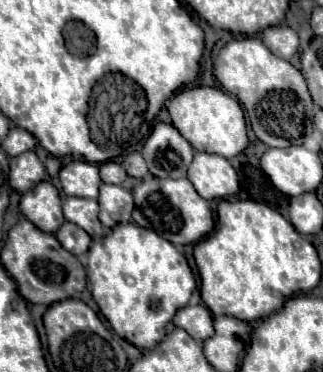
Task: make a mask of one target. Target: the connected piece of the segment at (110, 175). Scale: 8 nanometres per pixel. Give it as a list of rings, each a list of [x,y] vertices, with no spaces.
[[[103,162],[99,166],[99,172],[101,172],[101,180],[103,182],[113,182],[113,184],[121,184],[125,178],[127,178],[127,172],[121,164],[117,162]]]

